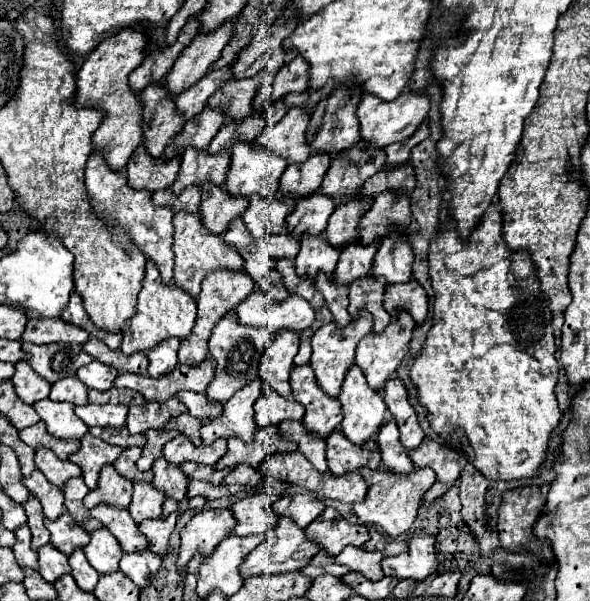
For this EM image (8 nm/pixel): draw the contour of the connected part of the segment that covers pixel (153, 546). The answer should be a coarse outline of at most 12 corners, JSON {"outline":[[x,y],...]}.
{"outline":[[177,513],[145,519],[139,531],[159,557],[167,553]]}

